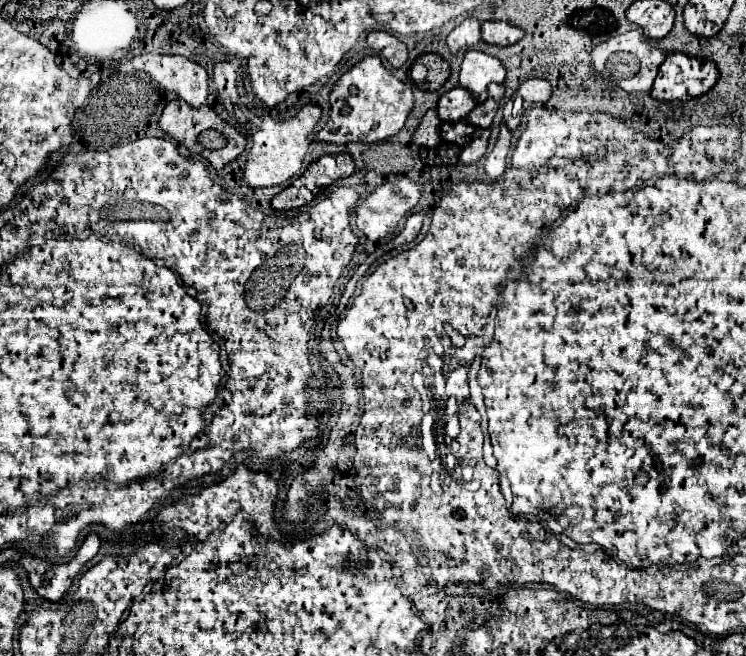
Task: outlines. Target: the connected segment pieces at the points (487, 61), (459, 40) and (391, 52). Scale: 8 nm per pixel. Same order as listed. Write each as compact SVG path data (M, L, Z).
M482 50L466 52L460 72L460 86L470 88L470 92L476 96L476 102L482 104L488 98L488 84L502 84L504 78L506 68L498 58L484 54Z
M466 18L460 26L456 26L448 38L446 44L450 48L452 54L460 52L462 48L474 48L480 42L482 34L480 34L480 22L476 18Z
M370 32L368 34L368 46L372 50L380 52L388 60L388 64L394 68L400 68L408 58L406 44L388 32Z

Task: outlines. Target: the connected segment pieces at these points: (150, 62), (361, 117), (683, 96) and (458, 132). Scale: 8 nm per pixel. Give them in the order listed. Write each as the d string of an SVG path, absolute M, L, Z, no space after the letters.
M143 53L142 55L123 63L126 68L122 72L130 73L143 70L158 86L178 94L178 98L186 100L190 106L206 104L206 98L208 98L208 72L200 64L196 64L196 62L192 62L192 60L188 60L188 58L184 58L181 55L160 55L154 53Z
M366 56L350 72L346 72L334 86L330 94L330 118L326 128L316 134L316 140L348 144L348 142L382 142L398 134L404 128L404 122L414 108L412 90L392 76L380 62L378 56Z
M674 52L658 68L650 96L656 100L692 100L712 90L718 78L712 60Z
M468 120L444 122L440 136L442 136L444 142L452 142L452 144L458 144L458 146L468 146L472 136L474 136L474 126Z

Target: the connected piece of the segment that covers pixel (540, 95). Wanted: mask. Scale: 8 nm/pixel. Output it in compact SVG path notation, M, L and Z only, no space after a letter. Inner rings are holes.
M528 80L524 82L503 107L503 118L510 130L514 130L521 122L522 112L535 105L548 102L552 94L552 86L548 80Z

